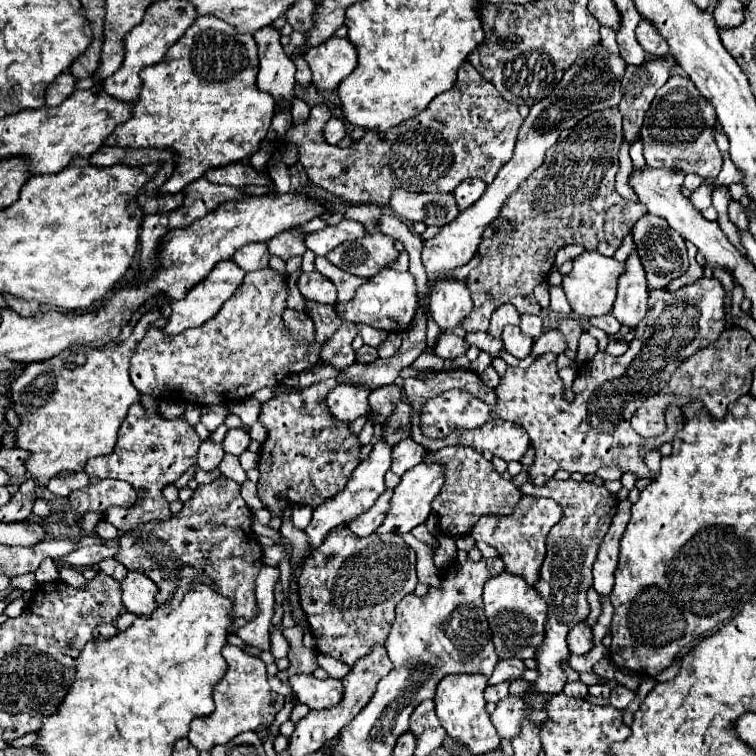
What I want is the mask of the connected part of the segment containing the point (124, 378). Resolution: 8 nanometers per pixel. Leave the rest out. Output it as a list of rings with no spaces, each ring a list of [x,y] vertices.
[[[73,347],[61,351],[57,357],[49,361],[29,363],[21,371],[21,375],[13,383],[13,403],[15,413],[21,421],[17,427],[17,447],[29,451],[29,459],[25,459],[25,469],[37,481],[39,487],[47,487],[49,479],[65,473],[83,471],[85,463],[91,457],[113,453],[113,445],[117,443],[117,431],[121,421],[127,417],[127,409],[133,403],[139,403],[139,393],[129,379],[129,357],[121,357],[113,353],[115,349],[89,349],[89,347]]]

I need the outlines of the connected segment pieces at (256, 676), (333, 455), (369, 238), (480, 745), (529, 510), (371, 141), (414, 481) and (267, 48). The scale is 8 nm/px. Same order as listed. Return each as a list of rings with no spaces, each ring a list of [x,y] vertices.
[[[225,645],[223,657],[229,669],[221,685],[217,685],[217,689],[213,691],[215,711],[209,717],[197,717],[197,721],[189,725],[187,739],[197,747],[197,751],[209,751],[219,743],[231,741],[239,733],[257,729],[259,725],[271,725],[277,711],[283,707],[283,697],[271,691],[267,683],[265,663],[259,657],[247,655],[239,647],[233,647],[233,645]]]
[[[335,379],[313,383],[311,387],[305,387],[299,393],[281,393],[275,399],[269,399],[261,405],[259,419],[265,423],[269,433],[259,453],[259,497],[271,513],[281,515],[279,497],[287,499],[287,503],[291,505],[309,505],[315,509],[317,505],[337,495],[347,485],[353,469],[359,465],[361,445],[357,437],[349,433],[349,427],[345,423],[339,423],[333,417],[329,417],[329,411],[325,409],[325,397],[331,389],[335,389]]]
[[[369,227],[361,239],[345,241],[331,249],[327,253],[327,259],[351,275],[369,279],[389,263],[397,261],[399,251],[393,243],[395,239],[383,235],[379,227]]]
[[[453,675],[445,677],[439,683],[435,693],[435,711],[445,733],[457,743],[465,745],[471,755],[483,755],[499,749],[499,735],[493,727],[489,713],[485,711],[483,691],[487,687],[487,679],[483,675]]]
[[[525,495],[517,503],[515,511],[507,517],[497,515],[485,515],[477,521],[477,525],[471,531],[471,537],[475,541],[485,541],[493,545],[499,551],[499,557],[505,561],[505,571],[515,573],[523,577],[529,585],[535,585],[539,579],[539,569],[545,559],[545,539],[553,525],[557,525],[561,519],[561,507],[553,499],[545,497],[531,497]]]
[[[469,61],[461,65],[455,87],[437,95],[417,117],[407,119],[385,133],[367,131],[347,149],[333,147],[315,137],[315,133],[323,133],[330,118],[330,109],[317,105],[311,109],[307,123],[289,131],[289,141],[299,149],[301,165],[309,179],[329,193],[353,205],[373,203],[379,207],[389,203],[393,189],[451,193],[463,179],[479,177],[485,183],[491,183],[497,171],[513,157],[517,131],[523,123],[517,105],[505,101]]]
[[[419,463],[417,467],[409,469],[403,477],[401,483],[393,489],[393,497],[389,499],[389,511],[385,513],[385,521],[381,527],[377,527],[377,533],[393,533],[393,535],[403,535],[417,527],[419,523],[425,523],[429,513],[431,513],[431,501],[437,497],[437,491],[443,485],[443,473],[441,465],[427,465]]]
[[[263,27],[255,35],[259,47],[259,73],[257,73],[257,87],[269,95],[273,95],[275,109],[283,109],[291,105],[295,97],[295,63],[289,55],[285,55],[277,29]]]

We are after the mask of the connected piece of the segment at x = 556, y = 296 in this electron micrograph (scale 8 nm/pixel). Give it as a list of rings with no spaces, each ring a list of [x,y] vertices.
[[[549,285],[549,292],[550,308],[555,312],[563,314],[563,316],[568,316],[571,313],[571,307],[567,303],[567,299],[565,299],[565,293],[563,293],[561,286]]]

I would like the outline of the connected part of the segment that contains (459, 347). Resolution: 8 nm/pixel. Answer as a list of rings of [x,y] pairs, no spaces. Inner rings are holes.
[[[443,333],[443,335],[439,337],[435,355],[441,357],[441,359],[451,359],[451,361],[453,361],[453,359],[465,355],[467,349],[469,349],[469,343],[467,343],[463,337],[459,337],[459,335],[455,335],[455,333]]]

